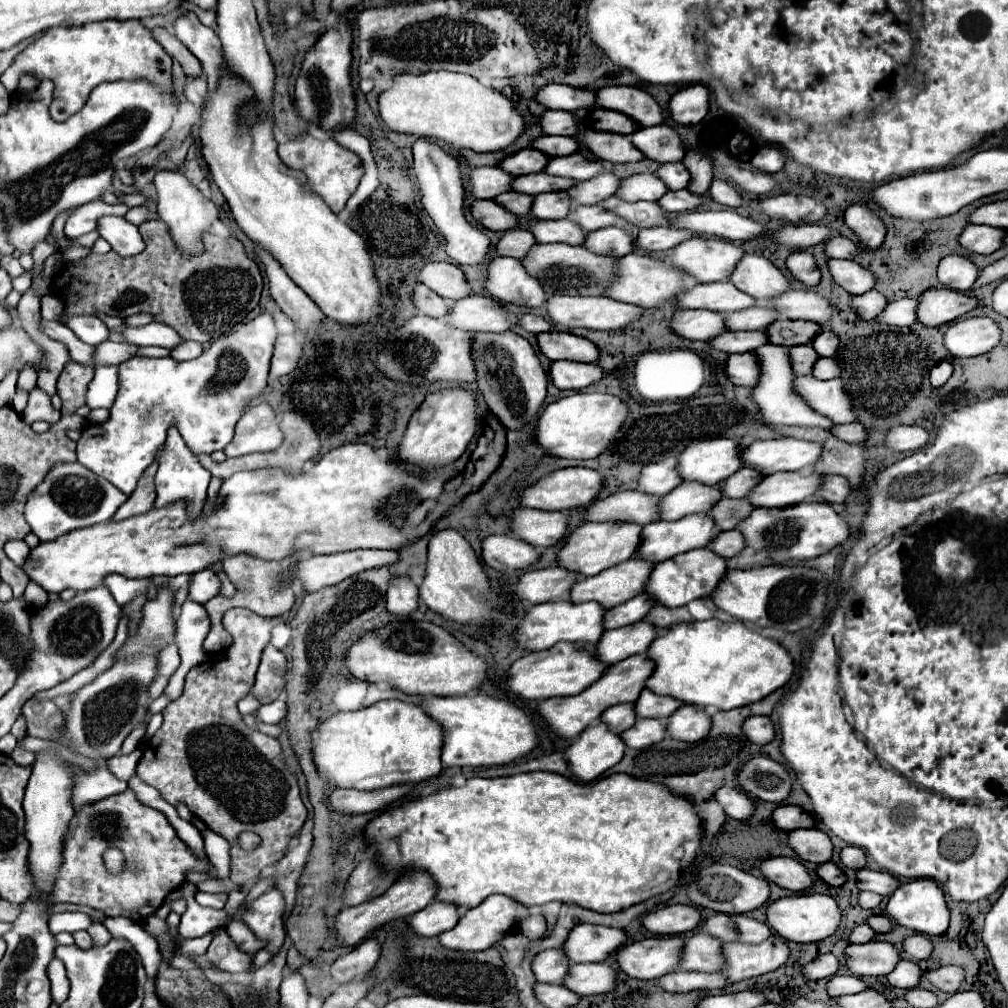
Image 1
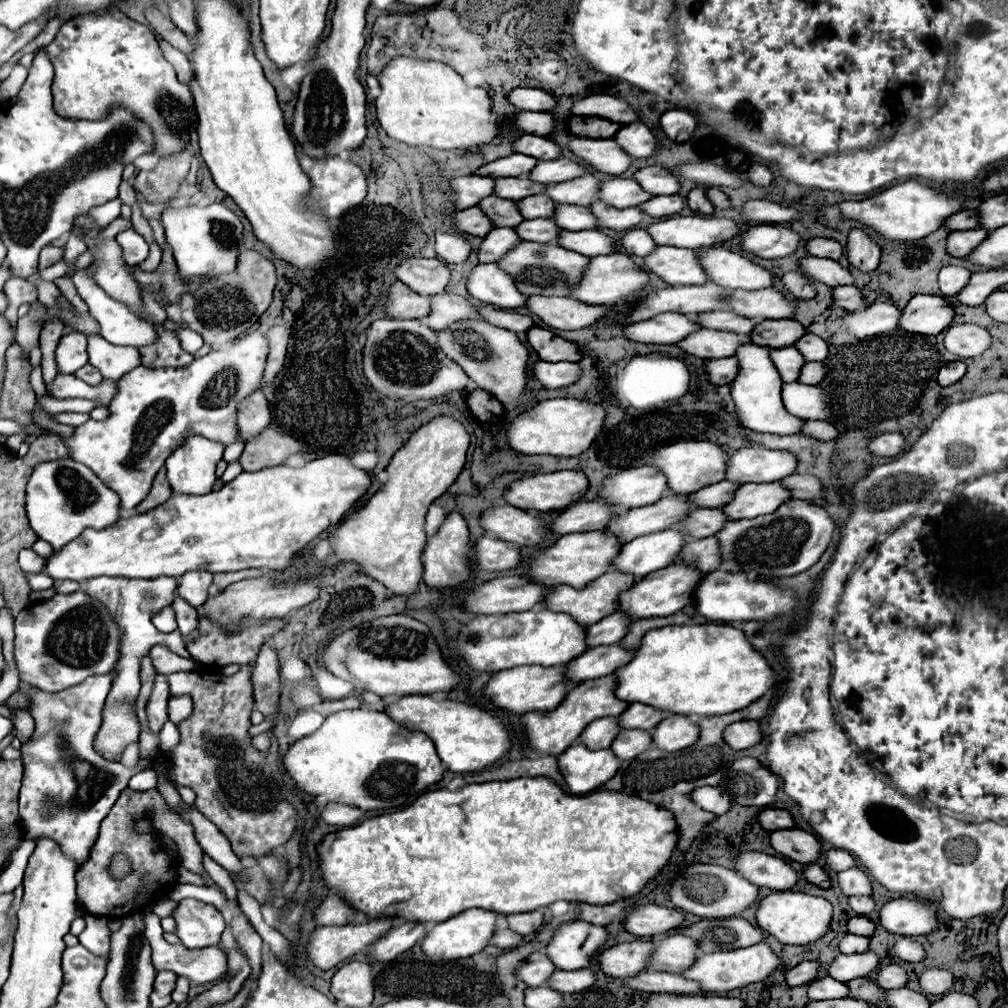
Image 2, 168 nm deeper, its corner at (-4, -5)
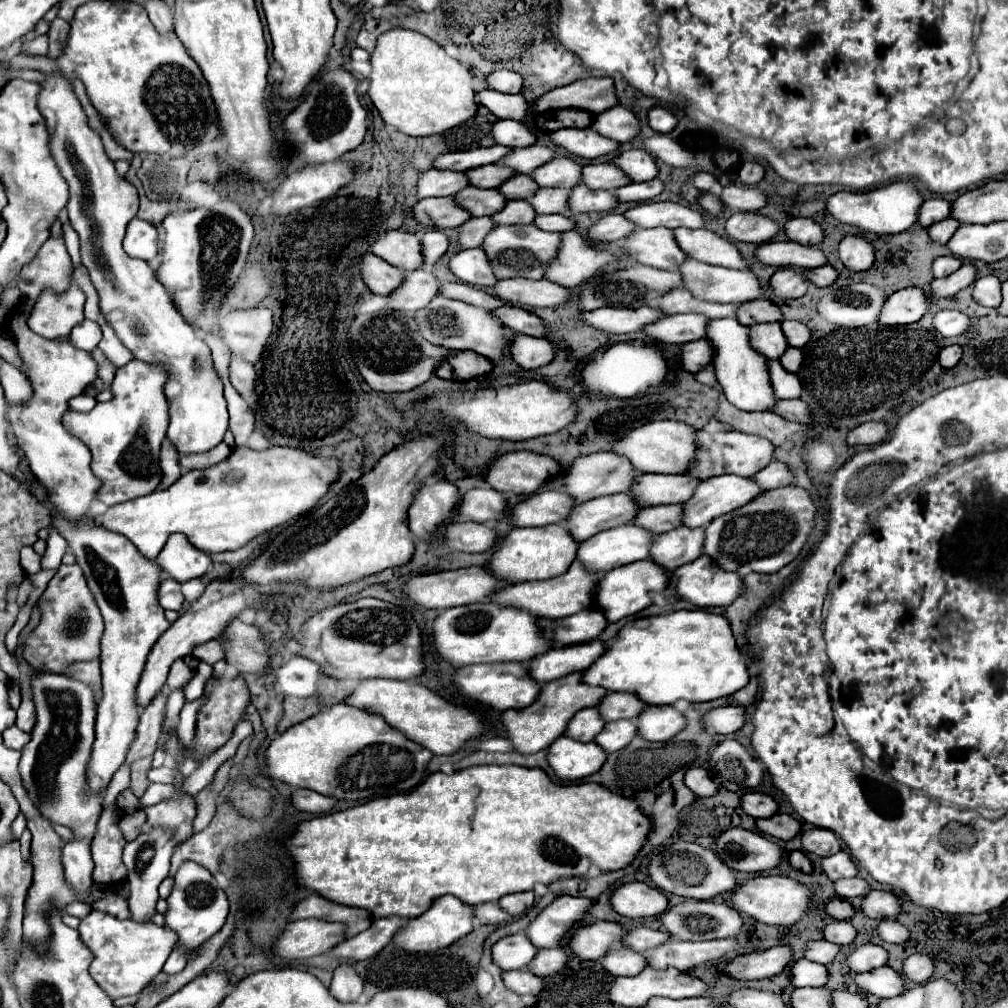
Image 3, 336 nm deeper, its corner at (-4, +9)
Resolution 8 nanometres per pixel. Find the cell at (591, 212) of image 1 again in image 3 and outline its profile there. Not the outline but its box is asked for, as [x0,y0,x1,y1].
[529,188,569,214]

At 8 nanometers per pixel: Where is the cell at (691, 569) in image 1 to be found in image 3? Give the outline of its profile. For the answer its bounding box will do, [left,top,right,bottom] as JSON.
[595,560,669,622]

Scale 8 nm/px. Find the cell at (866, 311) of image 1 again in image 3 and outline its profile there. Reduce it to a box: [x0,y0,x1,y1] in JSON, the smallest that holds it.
[805,266,837,286]

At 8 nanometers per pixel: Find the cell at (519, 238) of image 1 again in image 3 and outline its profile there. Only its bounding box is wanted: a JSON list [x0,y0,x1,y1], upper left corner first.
[459,216,495,248]

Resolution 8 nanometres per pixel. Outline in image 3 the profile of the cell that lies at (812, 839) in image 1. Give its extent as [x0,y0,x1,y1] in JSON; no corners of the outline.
[757,814,801,842]

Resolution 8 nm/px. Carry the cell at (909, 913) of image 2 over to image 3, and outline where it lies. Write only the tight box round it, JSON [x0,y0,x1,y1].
[861,890,901,920]

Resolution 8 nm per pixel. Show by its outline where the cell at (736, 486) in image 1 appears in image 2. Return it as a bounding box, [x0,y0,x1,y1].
[685,480,739,508]

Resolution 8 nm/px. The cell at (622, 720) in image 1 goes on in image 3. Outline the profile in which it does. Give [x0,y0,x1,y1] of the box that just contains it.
[565,708,605,742]

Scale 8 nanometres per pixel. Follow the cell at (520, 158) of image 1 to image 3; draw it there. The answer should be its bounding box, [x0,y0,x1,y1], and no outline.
[435,144,511,172]

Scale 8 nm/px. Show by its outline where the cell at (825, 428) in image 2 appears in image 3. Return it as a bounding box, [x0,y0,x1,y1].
[773,400,813,424]

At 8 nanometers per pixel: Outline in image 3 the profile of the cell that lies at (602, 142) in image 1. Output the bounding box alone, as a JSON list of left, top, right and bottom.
[551,128,619,158]

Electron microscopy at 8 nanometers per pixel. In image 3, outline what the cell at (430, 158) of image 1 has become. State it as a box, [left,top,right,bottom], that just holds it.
[423,228,449,268]

